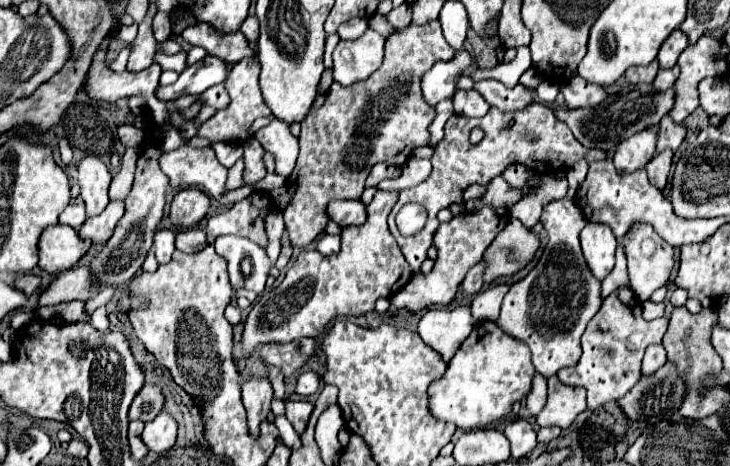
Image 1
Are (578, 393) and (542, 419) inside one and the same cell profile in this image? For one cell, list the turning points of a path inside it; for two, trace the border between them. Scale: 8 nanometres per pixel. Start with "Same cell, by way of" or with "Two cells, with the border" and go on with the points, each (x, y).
Same cell, by way of (571, 403)

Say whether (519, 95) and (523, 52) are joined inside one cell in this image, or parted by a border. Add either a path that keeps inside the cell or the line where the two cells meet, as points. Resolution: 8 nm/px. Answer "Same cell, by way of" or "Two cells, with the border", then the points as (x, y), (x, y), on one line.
Two cells, with the border (475, 82), (488, 78), (498, 79), (499, 81), (502, 81), (507, 87), (510, 88), (515, 87), (515, 85), (518, 85), (519, 83)

